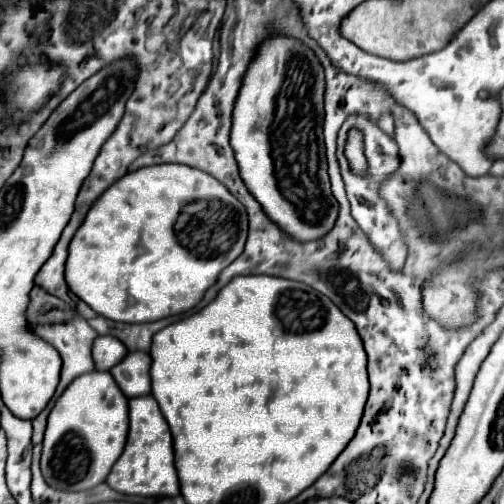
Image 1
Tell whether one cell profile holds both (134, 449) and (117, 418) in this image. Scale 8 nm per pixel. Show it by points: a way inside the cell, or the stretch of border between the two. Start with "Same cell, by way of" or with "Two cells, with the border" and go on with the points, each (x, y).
Two cells, with the border (105, 483), (105, 478), (106, 475), (110, 472), (110, 467), (113, 466), (115, 462), (117, 462), (126, 444), (126, 439), (129, 431), (129, 399)

